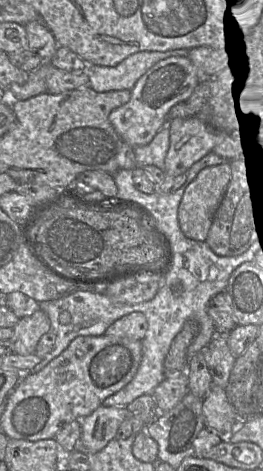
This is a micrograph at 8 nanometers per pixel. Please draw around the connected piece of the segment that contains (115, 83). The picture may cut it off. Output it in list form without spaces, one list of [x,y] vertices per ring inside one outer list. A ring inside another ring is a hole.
[[[140,51],[116,66],[86,65],[89,86],[96,92],[131,91],[138,79],[159,61],[172,57],[169,51]]]

